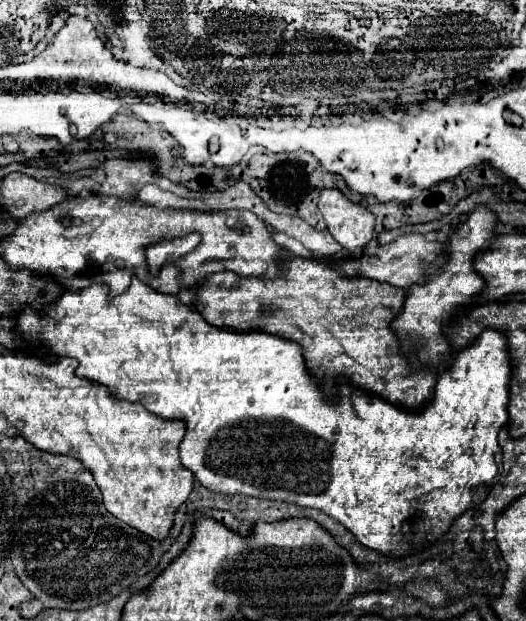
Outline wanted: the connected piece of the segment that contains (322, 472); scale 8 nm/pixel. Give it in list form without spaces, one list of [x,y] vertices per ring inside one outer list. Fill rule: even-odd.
[[[136,277],[132,279],[132,285],[116,297],[108,297],[108,291],[104,285],[92,285],[80,291],[66,291],[62,297],[58,297],[56,303],[48,305],[42,313],[36,313],[32,309],[26,309],[24,313],[18,315],[18,325],[16,331],[26,337],[28,343],[32,341],[42,341],[42,345],[46,349],[50,349],[52,355],[58,357],[74,357],[78,359],[78,375],[104,385],[108,389],[108,393],[114,399],[122,399],[122,401],[130,401],[130,403],[142,403],[150,413],[164,417],[164,419],[176,419],[176,421],[184,421],[186,423],[186,435],[184,441],[180,445],[180,459],[182,465],[186,469],[190,469],[194,473],[194,477],[210,491],[218,491],[218,493],[242,493],[242,495],[250,495],[250,497],[258,497],[258,499],[278,499],[278,501],[292,501],[296,505],[302,507],[316,507],[324,513],[328,513],[330,517],[334,517],[336,521],[340,521],[348,531],[354,533],[354,537],[382,553],[382,555],[390,555],[390,557],[408,557],[414,555],[418,551],[428,549],[432,543],[436,543],[448,529],[450,525],[468,509],[478,507],[488,491],[496,485],[498,477],[500,477],[500,469],[502,469],[502,449],[498,445],[498,431],[506,425],[508,421],[508,383],[510,383],[510,361],[508,361],[508,349],[506,349],[506,337],[502,337],[502,333],[498,331],[490,331],[486,329],[476,343],[472,343],[470,347],[462,349],[452,363],[438,375],[438,383],[436,383],[436,393],[434,399],[422,407],[420,411],[400,411],[394,409],[394,405],[386,405],[386,401],[378,401],[376,397],[364,397],[364,393],[360,393],[358,389],[346,389],[346,385],[338,385],[338,399],[340,401],[326,401],[322,397],[322,393],[318,393],[318,385],[314,385],[310,371],[304,365],[304,357],[302,357],[302,349],[294,343],[294,341],[286,341],[268,333],[260,333],[260,331],[250,331],[250,333],[230,333],[224,329],[216,329],[212,325],[208,325],[202,315],[198,315],[196,311],[192,311],[192,307],[184,305],[176,295],[164,295],[158,293],[154,289],[150,289],[148,285],[144,285],[142,281],[138,281]],[[404,523],[412,525],[412,537],[406,539],[402,533],[402,525]]]

